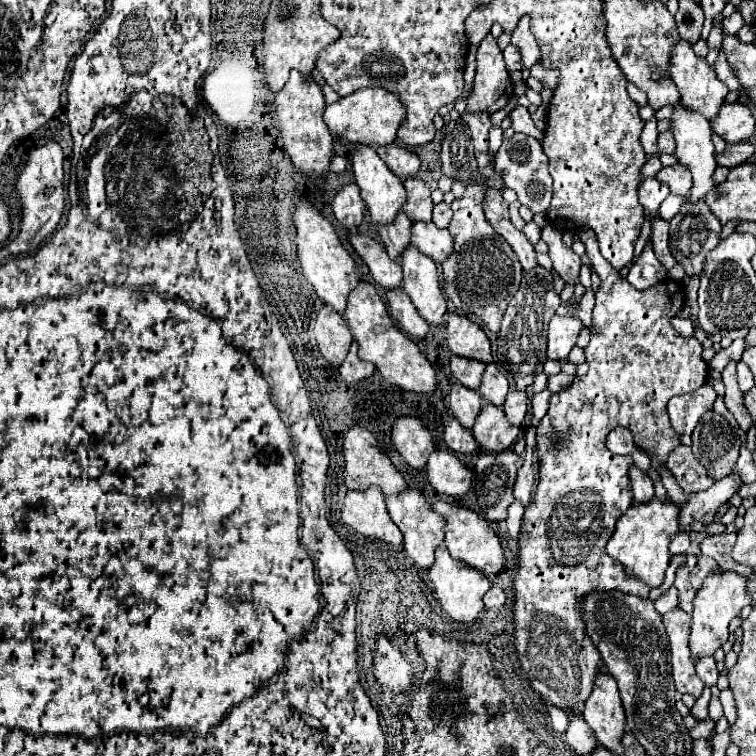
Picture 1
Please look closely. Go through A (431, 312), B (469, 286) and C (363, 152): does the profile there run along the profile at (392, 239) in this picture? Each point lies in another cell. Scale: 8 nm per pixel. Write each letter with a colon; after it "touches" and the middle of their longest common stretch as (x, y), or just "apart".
A: touches (402, 252)
B: apart
C: touches (390, 223)

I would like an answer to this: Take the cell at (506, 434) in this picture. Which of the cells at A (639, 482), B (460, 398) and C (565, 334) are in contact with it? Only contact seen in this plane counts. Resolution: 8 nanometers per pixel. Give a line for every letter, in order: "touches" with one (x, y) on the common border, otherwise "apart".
A: apart
B: touches (477, 415)
C: apart

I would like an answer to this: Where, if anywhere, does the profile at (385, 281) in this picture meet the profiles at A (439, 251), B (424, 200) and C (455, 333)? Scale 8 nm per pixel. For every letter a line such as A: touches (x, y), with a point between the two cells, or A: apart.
A: apart
B: apart
C: apart

